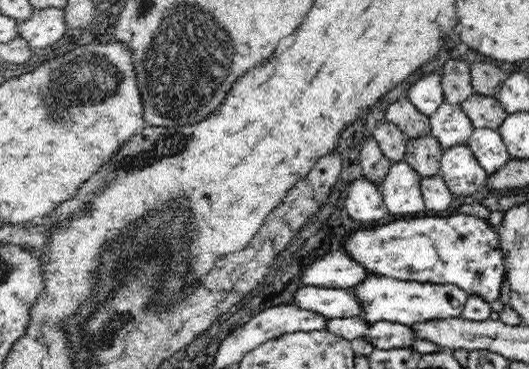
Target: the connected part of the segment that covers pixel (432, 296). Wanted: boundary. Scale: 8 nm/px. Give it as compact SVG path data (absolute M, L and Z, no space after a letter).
M370 274L366 280L352 289L356 299L360 299L363 319L368 325L378 321L390 321L408 325L428 320L460 318L469 294L453 284L417 283L393 279L384 275Z

